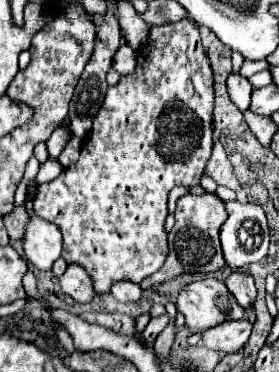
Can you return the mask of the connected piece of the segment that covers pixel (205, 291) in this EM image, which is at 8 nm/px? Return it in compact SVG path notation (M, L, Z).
M204 278L188 284L176 306L186 318L186 326L196 332L206 332L222 322L246 318L246 310L236 302L224 282L214 278Z

